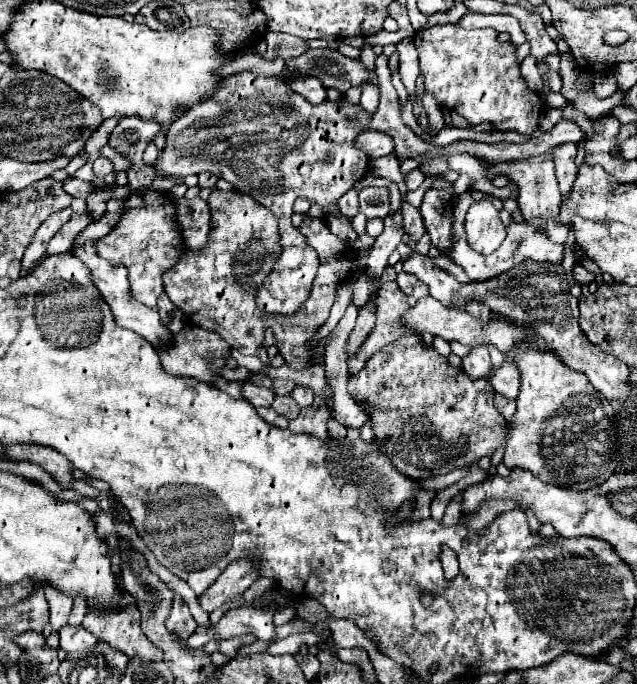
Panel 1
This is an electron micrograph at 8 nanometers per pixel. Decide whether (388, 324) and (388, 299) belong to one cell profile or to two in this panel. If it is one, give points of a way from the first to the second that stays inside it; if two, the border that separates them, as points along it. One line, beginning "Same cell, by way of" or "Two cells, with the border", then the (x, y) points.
Same cell, by way of (390, 311)

